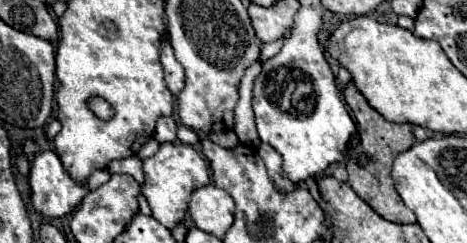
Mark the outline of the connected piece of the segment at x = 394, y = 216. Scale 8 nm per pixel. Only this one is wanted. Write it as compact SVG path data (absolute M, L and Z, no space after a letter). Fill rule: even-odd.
M353 81L349 85L345 85L343 97L345 97L347 105L351 107L355 119L357 119L357 129L359 129L359 137L361 137L359 147L347 159L347 173L349 173L349 183L351 183L353 191L365 203L369 203L383 219L393 221L393 223L415 223L413 211L405 207L405 203L401 201L401 197L393 185L393 179L391 179L391 167L393 167L395 155L407 151L415 143L411 125L409 123L399 125L399 123L387 121L381 113L377 113L367 103L367 99L359 93L359 89L355 87Z

